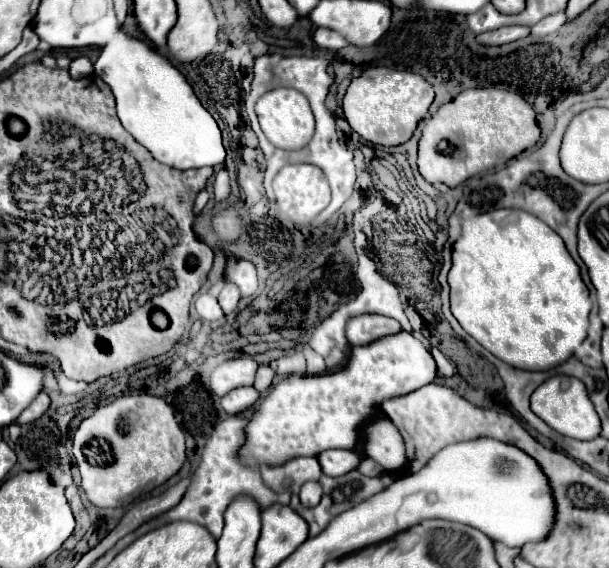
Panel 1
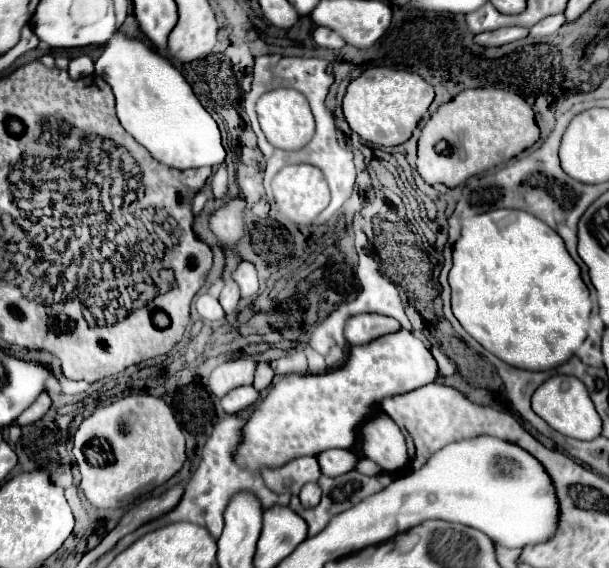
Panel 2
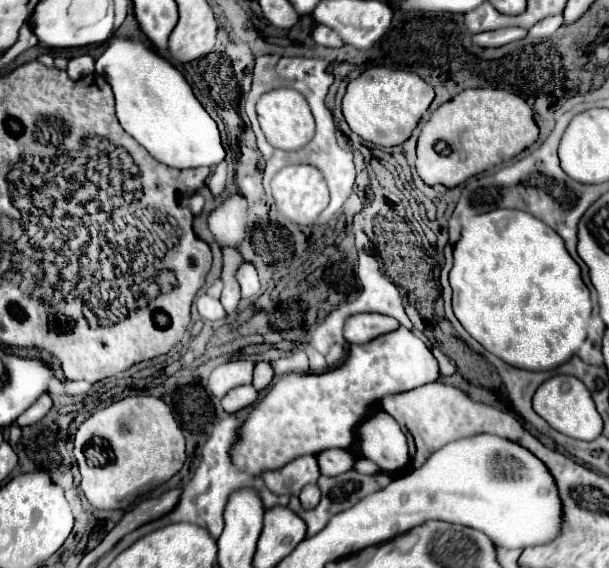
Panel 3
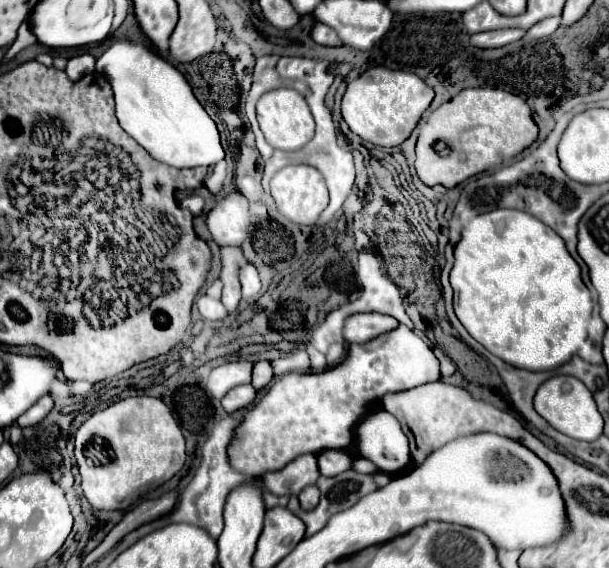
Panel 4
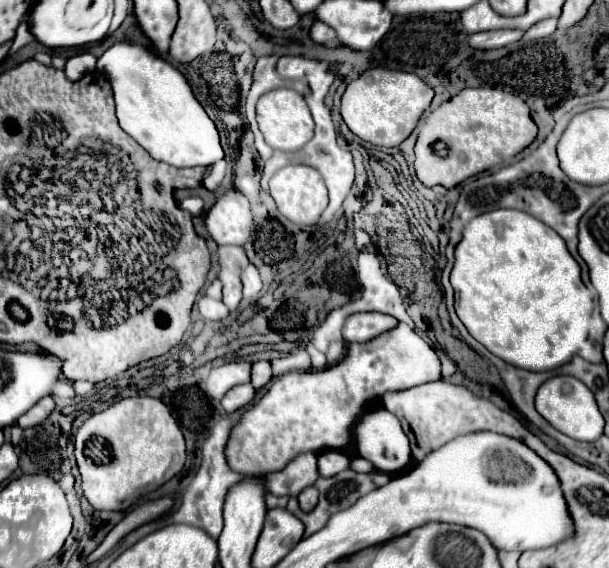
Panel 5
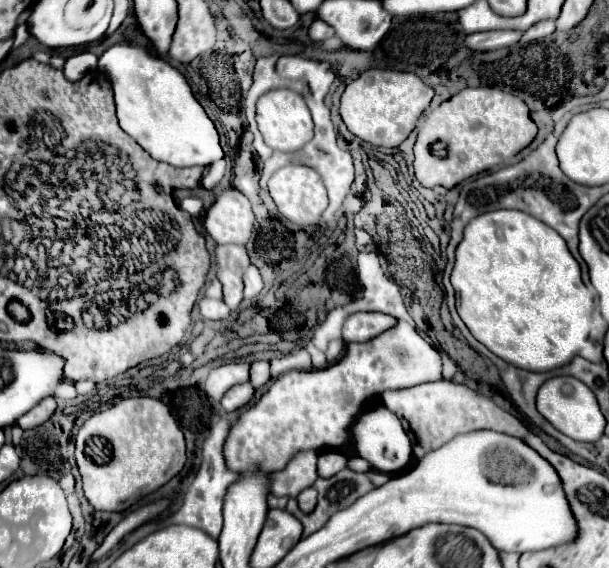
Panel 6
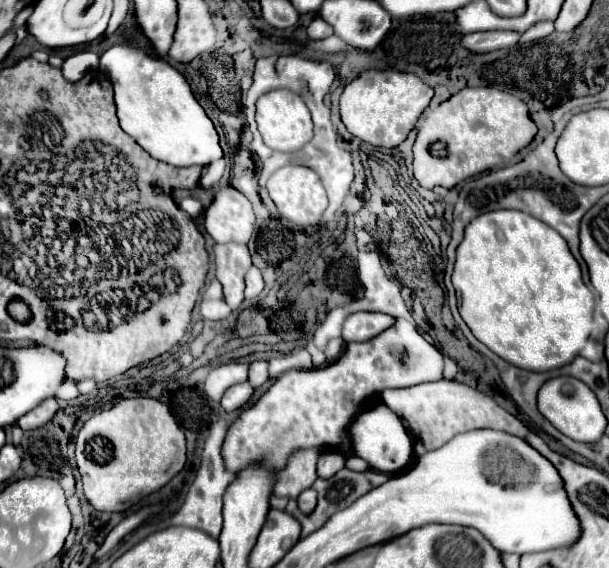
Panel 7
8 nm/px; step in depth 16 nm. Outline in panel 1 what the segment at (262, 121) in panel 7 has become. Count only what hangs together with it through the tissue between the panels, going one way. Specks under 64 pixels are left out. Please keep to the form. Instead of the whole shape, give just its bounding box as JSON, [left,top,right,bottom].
[256,88,314,150]

